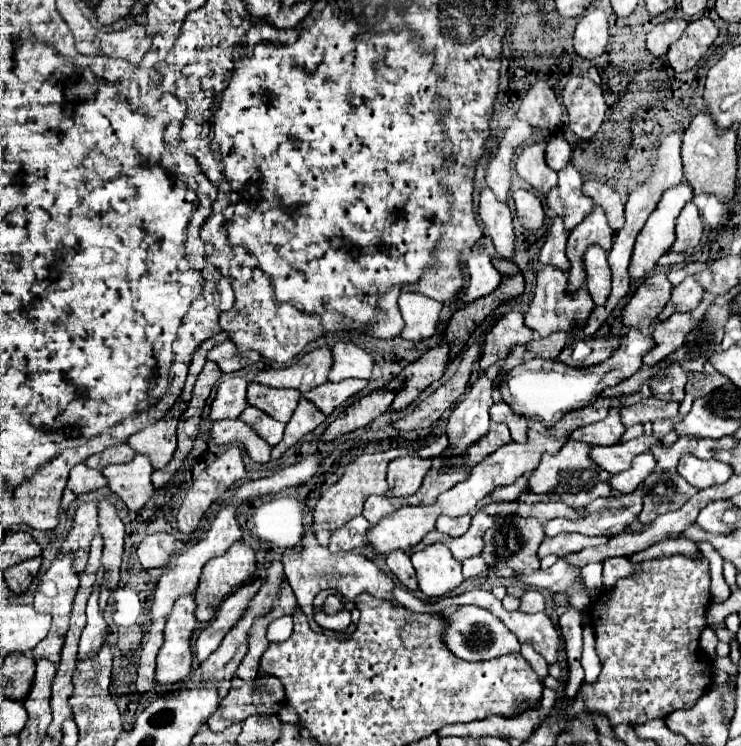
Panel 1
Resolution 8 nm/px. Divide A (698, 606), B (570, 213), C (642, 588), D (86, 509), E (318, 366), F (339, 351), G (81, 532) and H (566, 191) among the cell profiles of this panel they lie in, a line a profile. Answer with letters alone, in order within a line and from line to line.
A C
B H
D G
E
F

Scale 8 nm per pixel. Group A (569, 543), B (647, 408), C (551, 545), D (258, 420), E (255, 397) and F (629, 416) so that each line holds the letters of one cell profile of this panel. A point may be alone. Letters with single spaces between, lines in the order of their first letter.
A C
B F
D
E

